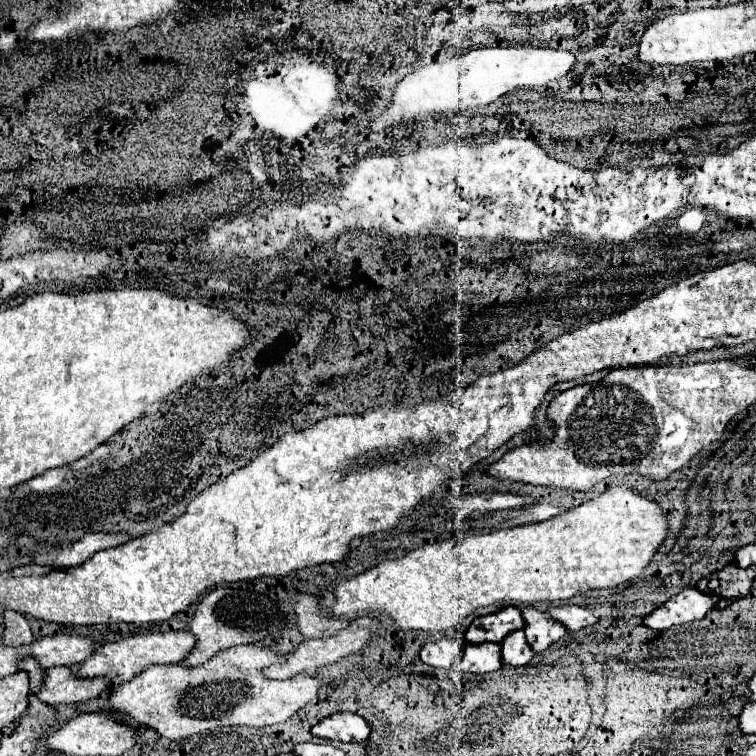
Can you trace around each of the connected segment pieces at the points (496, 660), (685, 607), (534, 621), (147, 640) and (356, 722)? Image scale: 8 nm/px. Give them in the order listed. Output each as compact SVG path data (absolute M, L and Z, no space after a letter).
M481 643L467 645L459 669L463 673L491 673L501 667L501 645L499 643Z
M683 589L679 595L671 597L661 607L651 611L643 619L643 625L653 631L665 631L673 625L693 623L703 619L717 605L717 601L719 597L715 595L707 595L697 589Z
M535 607L523 609L523 621L525 621L525 635L529 645L535 651L545 651L551 643L559 641L565 635L565 627L557 621L553 621L547 613L537 611Z
M169 631L169 633L145 633L145 635L133 635L121 641L105 643L101 645L101 651L95 651L89 659L85 659L81 665L75 667L77 677L99 677L107 675L111 679L119 681L131 681L139 673L143 673L151 665L165 665L165 663L181 663L185 661L185 655L193 651L195 637L189 631Z
M335 713L319 721L315 727L311 727L311 733L321 739L361 743L369 737L371 727L363 717L355 713Z

